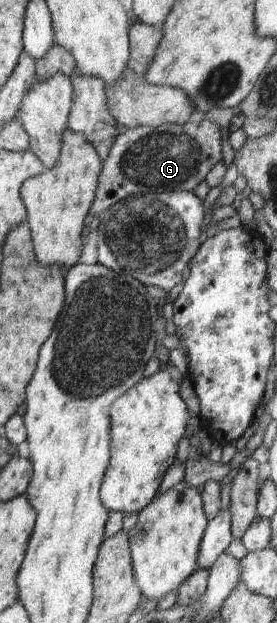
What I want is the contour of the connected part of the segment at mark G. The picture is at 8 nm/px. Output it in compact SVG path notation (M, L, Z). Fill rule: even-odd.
M203 117L199 123L194 119L185 125L127 128L116 137L107 157L102 160L102 170L89 214L99 217L102 211L121 199L142 193L175 190L191 192L221 160L221 131Z

